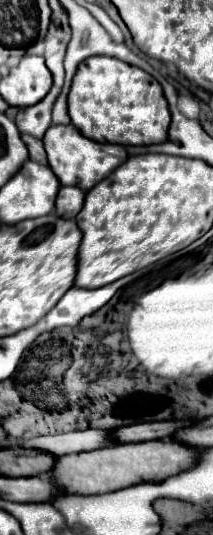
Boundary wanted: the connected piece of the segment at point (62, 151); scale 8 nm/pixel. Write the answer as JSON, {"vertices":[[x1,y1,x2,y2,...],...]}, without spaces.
{"vertices":[[50,126,46,136,44,136,44,148,48,154,48,164,52,172,58,176,62,184,74,184,88,192,98,180,104,180,122,160,126,160,126,150,120,144,108,144,108,142,94,142,86,136,76,126]]}

